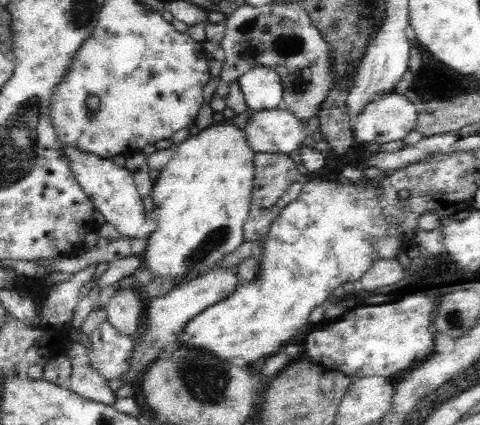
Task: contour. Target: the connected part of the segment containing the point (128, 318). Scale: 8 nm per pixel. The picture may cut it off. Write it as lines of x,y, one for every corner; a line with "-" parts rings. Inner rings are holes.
120,289
106,305
108,320
112,321
112,327
116,332
129,335
138,331
142,317
142,309
146,305
147,295
142,293
142,299
131,289

